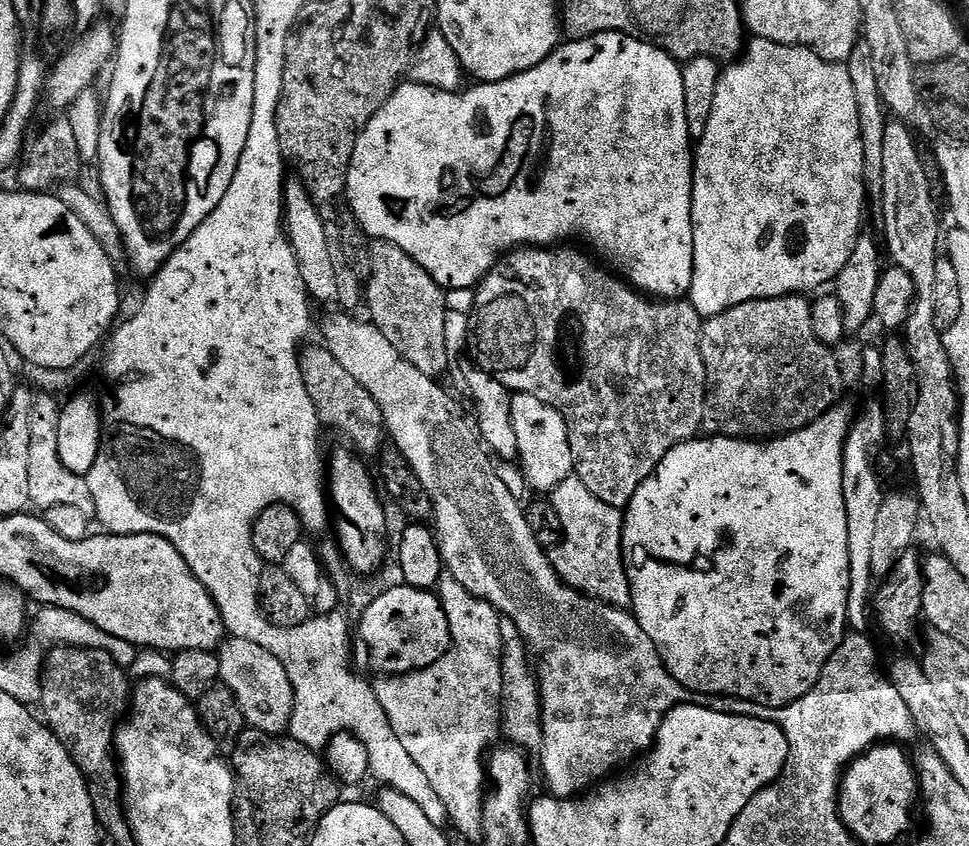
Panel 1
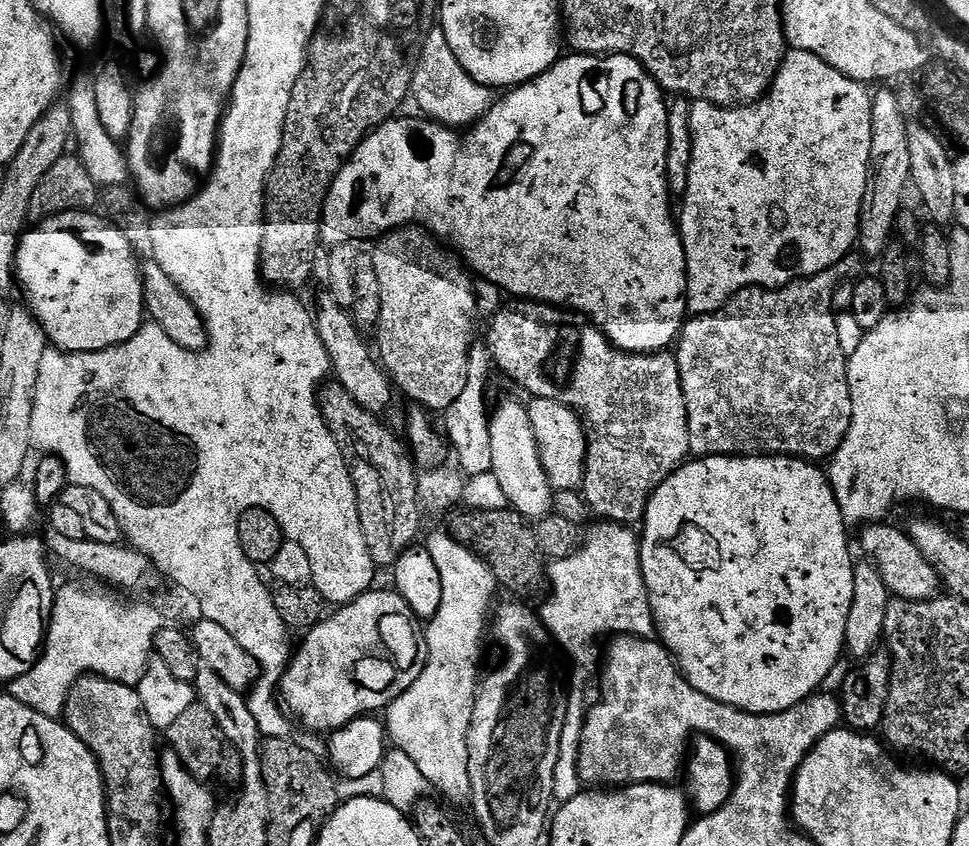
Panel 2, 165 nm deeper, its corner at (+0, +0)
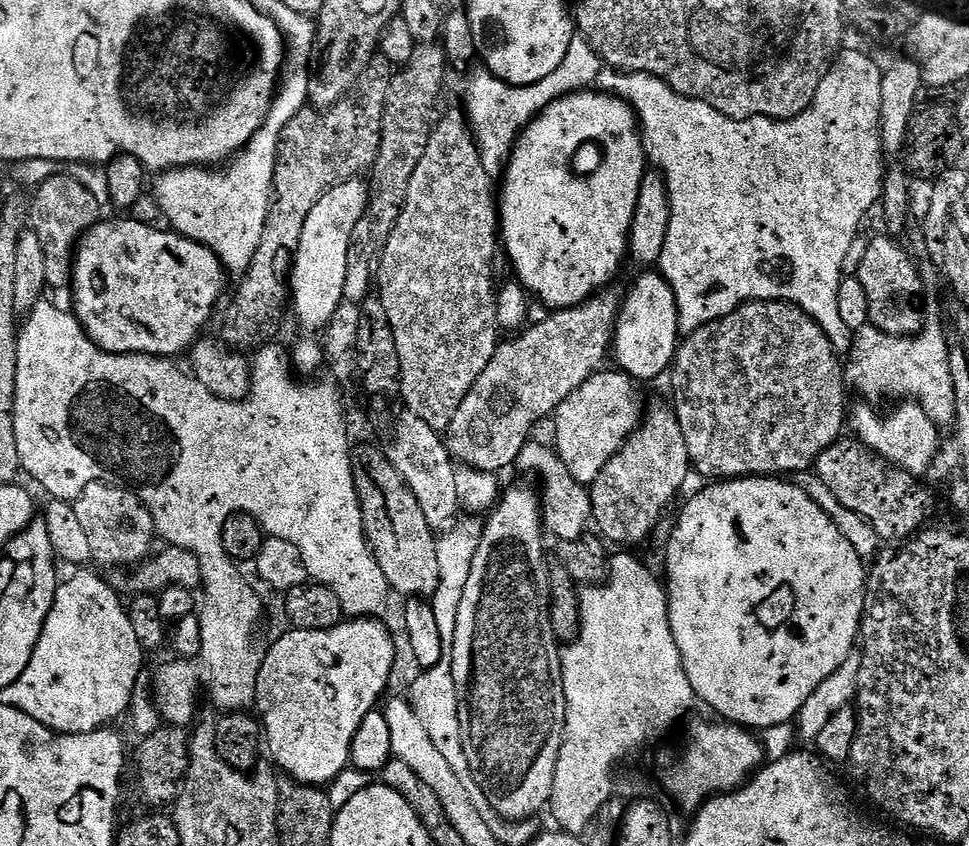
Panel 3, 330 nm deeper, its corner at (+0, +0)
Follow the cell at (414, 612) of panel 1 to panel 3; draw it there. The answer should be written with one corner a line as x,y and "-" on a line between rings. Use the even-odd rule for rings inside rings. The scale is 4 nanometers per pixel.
348,618
330,630
292,628
267,646
257,678
254,708
263,735
268,735
266,752
288,771
285,773
291,779
302,784
328,786
344,767
349,767
354,734
358,726
362,726
362,718
381,703
380,695
396,664
396,644
382,621
380,618

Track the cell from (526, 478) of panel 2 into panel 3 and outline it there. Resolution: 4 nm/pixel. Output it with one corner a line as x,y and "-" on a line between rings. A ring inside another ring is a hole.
530,442
522,450
518,461
519,467
524,467
528,472
540,472
540,484
544,487
542,492
542,523
549,533
556,535
557,541
579,540
589,531
588,524
593,523
592,494
585,485
580,484
566,470
566,462
557,456
551,447
544,444

